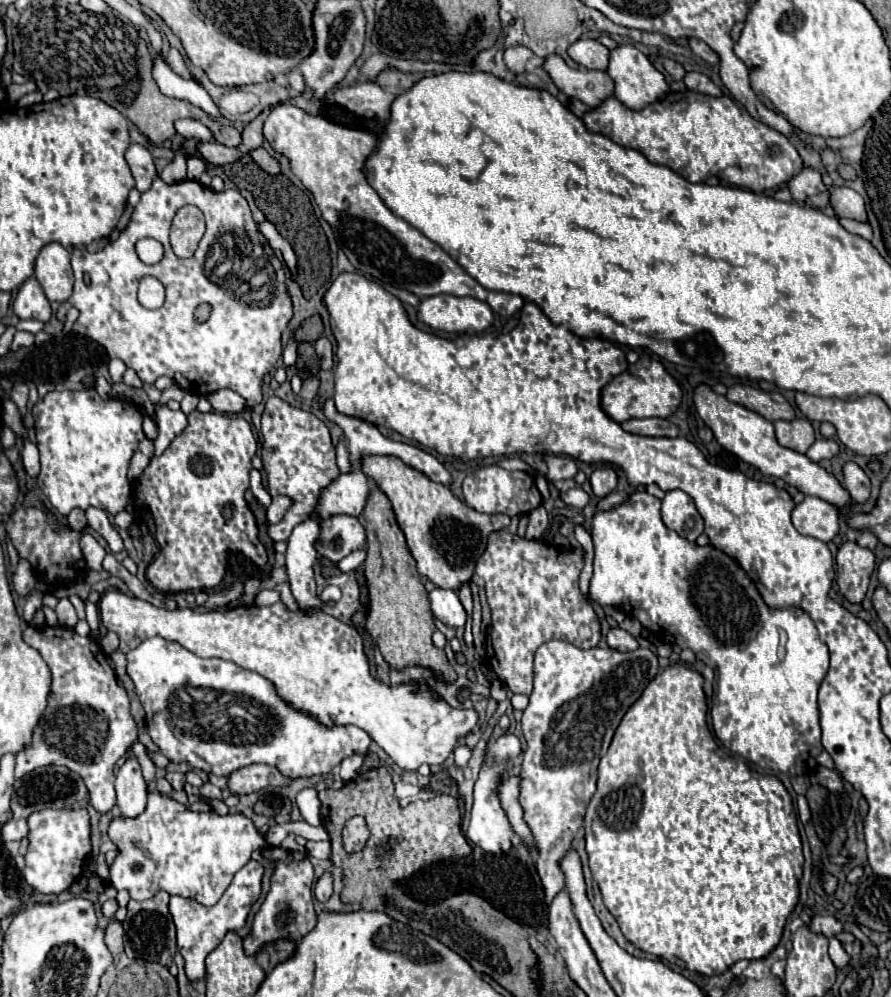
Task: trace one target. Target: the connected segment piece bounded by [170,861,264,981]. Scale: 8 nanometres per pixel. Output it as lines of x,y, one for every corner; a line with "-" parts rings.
250,861
234,875
230,887
226,889
226,893
214,907
204,907
198,901
176,897
176,895
170,897
170,913
172,913
176,929
178,929
178,951
182,953
182,957
186,961
186,975
190,981
198,981
206,975
204,959
208,957
210,951
214,951
218,947
218,943
224,939
224,935
228,931
238,931
244,927
252,903
260,897
262,875
264,875
262,863

